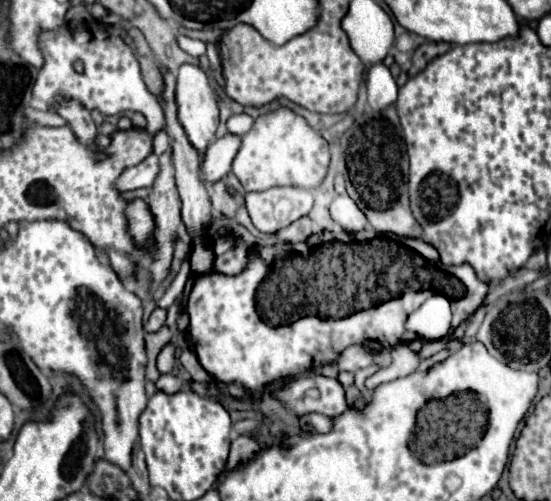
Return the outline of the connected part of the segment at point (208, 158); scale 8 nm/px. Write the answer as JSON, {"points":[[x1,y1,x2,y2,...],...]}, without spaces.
{"points":[[226,134,212,142,200,160,200,178,204,184,216,184,222,180,232,166,232,160,240,148,240,136]]}

